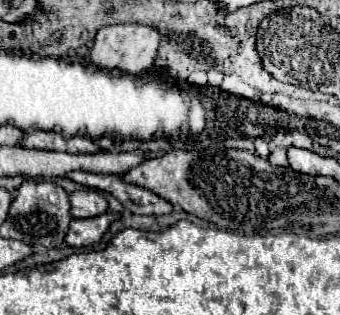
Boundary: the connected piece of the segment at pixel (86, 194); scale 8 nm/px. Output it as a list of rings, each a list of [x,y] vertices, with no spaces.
[[[82,189],[82,191],[74,191],[70,195],[70,203],[72,203],[72,217],[74,219],[90,219],[90,217],[98,217],[104,215],[108,211],[108,201],[104,195],[100,195],[94,189]]]

